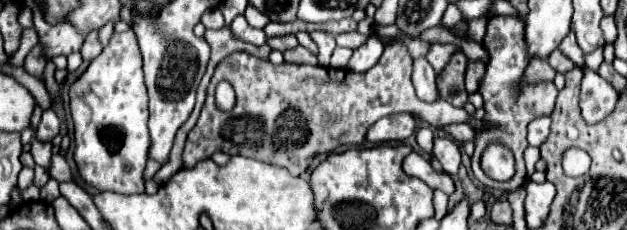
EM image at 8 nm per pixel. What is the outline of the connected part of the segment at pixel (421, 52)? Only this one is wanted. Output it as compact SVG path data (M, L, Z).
M386 39L386 43L392 43L394 41L399 41L406 45L413 59L416 59L418 57L425 57L431 45L430 43L418 41L418 39Z

